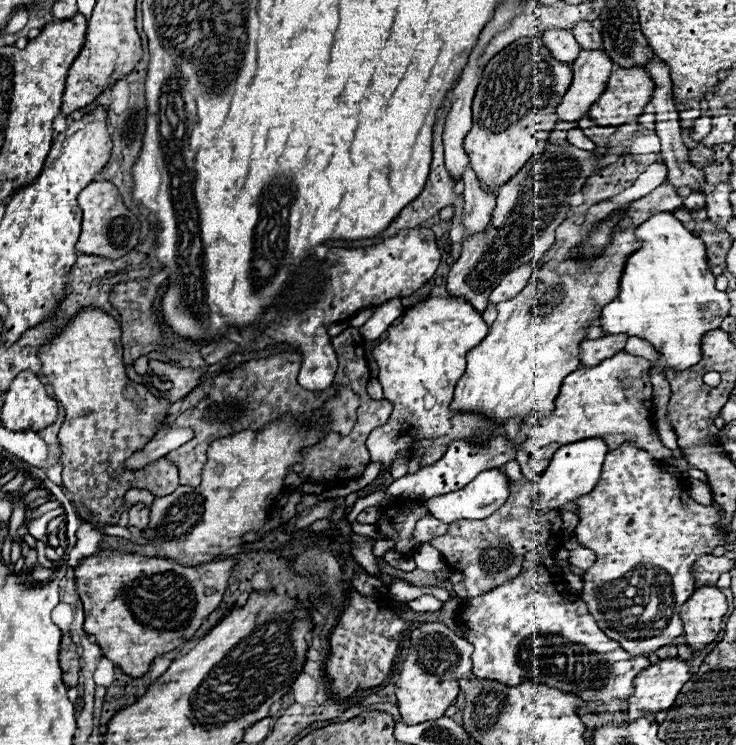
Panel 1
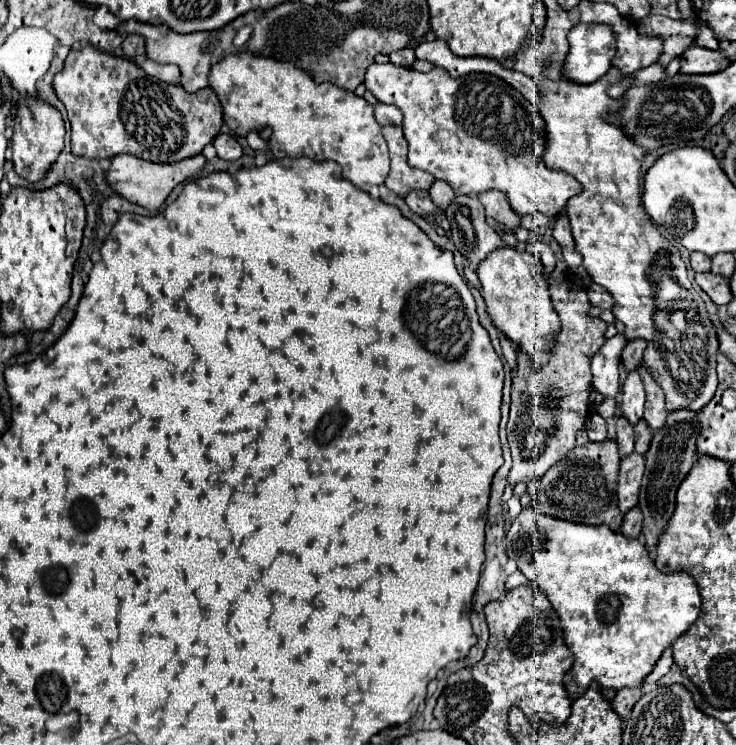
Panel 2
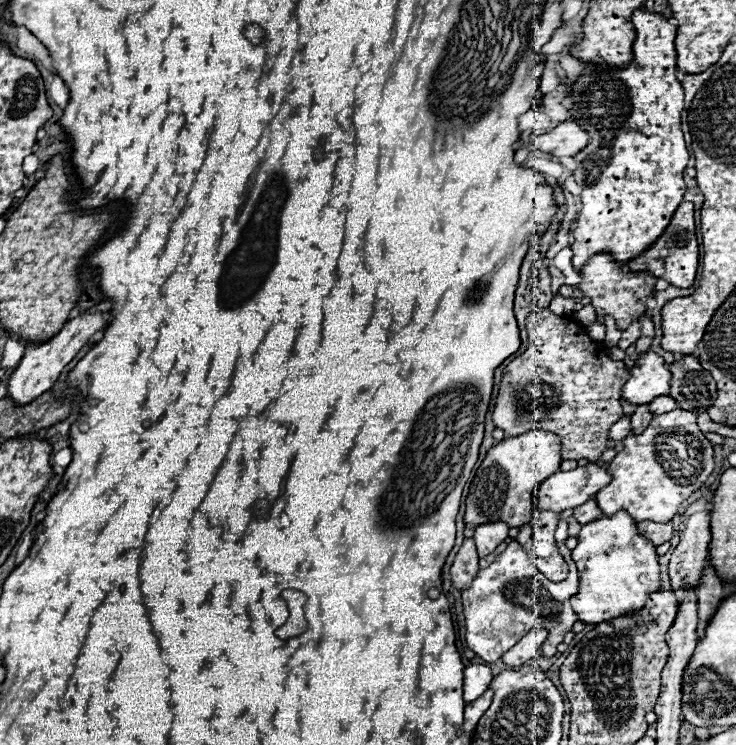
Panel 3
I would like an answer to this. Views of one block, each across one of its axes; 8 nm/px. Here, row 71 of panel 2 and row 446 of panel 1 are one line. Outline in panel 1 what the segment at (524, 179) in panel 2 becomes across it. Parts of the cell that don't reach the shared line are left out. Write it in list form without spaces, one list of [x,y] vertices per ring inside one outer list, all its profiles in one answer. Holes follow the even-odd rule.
[[[428,298],[404,310],[398,322],[388,328],[388,338],[372,350],[380,370],[378,380],[384,388],[384,400],[394,406],[388,422],[368,436],[366,446],[372,462],[380,460],[384,470],[388,470],[398,454],[412,456],[420,440],[432,438],[432,446],[424,450],[420,460],[420,464],[432,464],[432,460],[438,460],[440,452],[444,452],[444,444],[452,440],[488,440],[496,436],[496,426],[488,424],[488,420],[480,420],[480,416],[460,416],[460,412],[448,408],[454,386],[466,370],[466,352],[480,344],[486,334],[488,324],[482,320],[482,314],[464,298]],[[424,390],[436,396],[432,408],[424,406]]]

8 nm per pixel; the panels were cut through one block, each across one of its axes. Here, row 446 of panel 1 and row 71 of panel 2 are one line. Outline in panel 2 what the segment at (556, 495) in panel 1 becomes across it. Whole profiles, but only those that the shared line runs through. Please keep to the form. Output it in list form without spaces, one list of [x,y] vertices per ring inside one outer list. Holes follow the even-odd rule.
[[[578,24],[568,34],[570,50],[562,64],[562,78],[578,84],[592,84],[610,70],[616,40],[604,24]]]

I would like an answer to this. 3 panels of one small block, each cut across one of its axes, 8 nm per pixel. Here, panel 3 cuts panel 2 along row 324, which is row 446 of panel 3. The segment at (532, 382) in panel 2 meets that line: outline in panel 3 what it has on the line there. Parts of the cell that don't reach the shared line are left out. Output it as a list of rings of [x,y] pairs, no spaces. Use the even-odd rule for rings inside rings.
[[[542,308],[538,312],[532,312],[528,316],[528,332],[530,332],[530,344],[528,350],[514,358],[502,374],[496,406],[492,412],[492,420],[496,428],[504,430],[506,436],[520,436],[530,430],[546,430],[552,434],[558,434],[562,440],[562,458],[564,460],[590,460],[598,462],[602,452],[608,444],[608,432],[610,426],[616,424],[624,412],[620,404],[620,388],[628,380],[630,372],[626,370],[624,362],[610,360],[606,350],[600,350],[600,344],[596,344],[586,328],[572,320],[552,314],[548,308]]]

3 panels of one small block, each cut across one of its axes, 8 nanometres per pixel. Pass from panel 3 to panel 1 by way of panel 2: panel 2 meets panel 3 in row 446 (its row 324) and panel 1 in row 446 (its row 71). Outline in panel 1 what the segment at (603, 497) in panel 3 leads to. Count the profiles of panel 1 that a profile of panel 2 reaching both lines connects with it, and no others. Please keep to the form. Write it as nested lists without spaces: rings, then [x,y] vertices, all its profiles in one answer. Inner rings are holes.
[[[616,352],[612,358],[606,358],[592,368],[578,368],[564,378],[556,398],[556,410],[550,416],[534,414],[526,418],[520,432],[526,434],[526,438],[538,438],[542,444],[572,444],[584,438],[602,438],[608,448],[618,448],[630,440],[636,446],[648,450],[658,460],[668,458],[672,450],[668,450],[660,442],[658,434],[652,432],[652,412],[642,400],[642,390],[650,380],[648,372],[650,362],[628,352]]]

